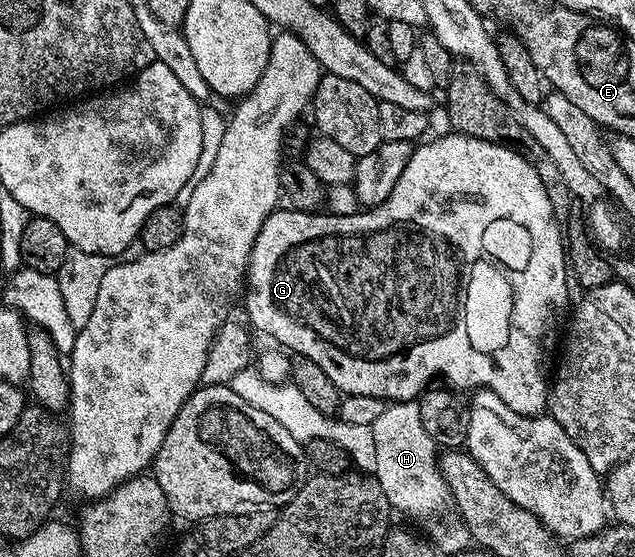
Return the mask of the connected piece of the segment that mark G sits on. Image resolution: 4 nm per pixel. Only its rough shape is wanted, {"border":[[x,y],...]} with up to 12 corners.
{"border":[[453,132],[354,215],[279,208],[255,331],[343,395],[547,409],[542,177]]}

